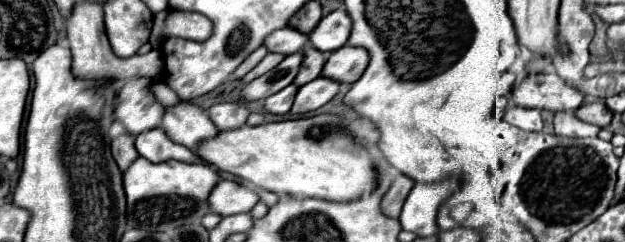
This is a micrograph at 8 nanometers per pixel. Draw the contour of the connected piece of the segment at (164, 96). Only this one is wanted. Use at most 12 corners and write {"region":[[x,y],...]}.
{"region":[[152,83],[156,99],[164,107],[174,107],[180,97],[166,83]]}

